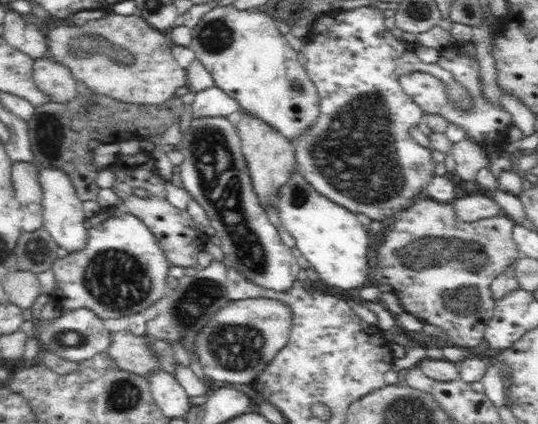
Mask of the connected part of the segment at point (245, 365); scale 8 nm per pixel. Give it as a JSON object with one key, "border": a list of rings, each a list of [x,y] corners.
{"border":[[[230,299],[196,331],[192,341],[203,372],[216,382],[251,385],[288,343],[293,316],[292,308],[279,299]]]}

